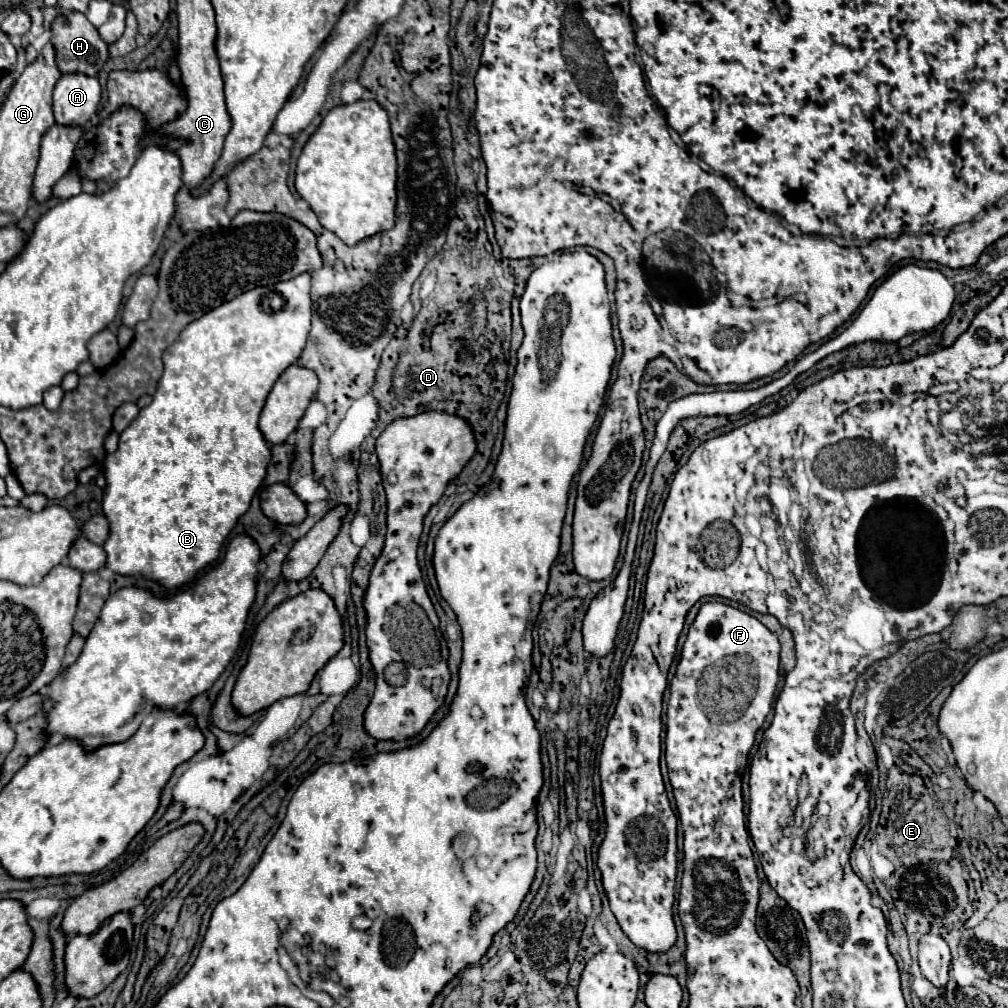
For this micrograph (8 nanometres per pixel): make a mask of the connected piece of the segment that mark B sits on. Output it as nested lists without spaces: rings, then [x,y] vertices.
[[[302,273],[294,279],[288,281],[280,281],[274,285],[274,291],[282,293],[286,299],[286,305],[282,311],[264,311],[261,307],[262,298],[269,292],[267,287],[255,287],[246,293],[222,303],[220,307],[208,311],[204,317],[196,319],[194,323],[190,323],[182,333],[180,339],[176,343],[172,343],[164,355],[164,373],[160,377],[158,389],[152,397],[152,403],[144,409],[140,409],[138,417],[130,423],[130,427],[126,427],[120,433],[120,443],[118,449],[110,455],[106,455],[104,459],[104,477],[106,477],[106,487],[104,487],[104,497],[102,497],[102,511],[104,517],[110,523],[110,535],[106,539],[106,543],[102,545],[106,551],[106,569],[110,569],[112,573],[120,573],[120,575],[130,575],[130,577],[146,577],[150,581],[156,581],[158,585],[162,585],[164,589],[176,589],[182,587],[186,583],[190,583],[202,569],[206,569],[210,563],[214,563],[220,555],[220,549],[224,545],[224,539],[228,537],[228,533],[234,529],[236,521],[240,515],[244,515],[250,507],[250,501],[254,497],[254,493],[260,489],[264,477],[266,477],[266,469],[270,463],[270,447],[264,441],[260,429],[258,429],[258,415],[264,407],[264,401],[272,389],[272,385],[276,383],[276,379],[284,373],[286,367],[294,365],[304,349],[308,331],[310,331],[310,317],[312,317],[312,299],[310,299],[310,273]]]

